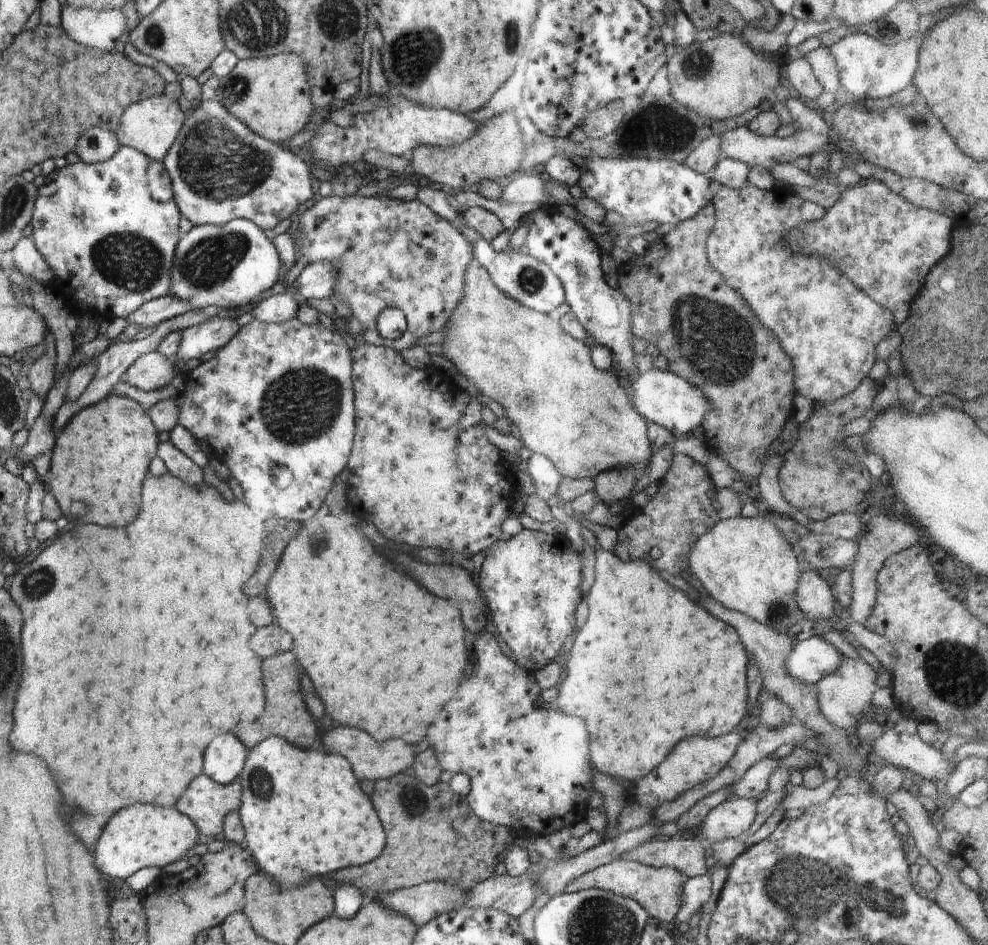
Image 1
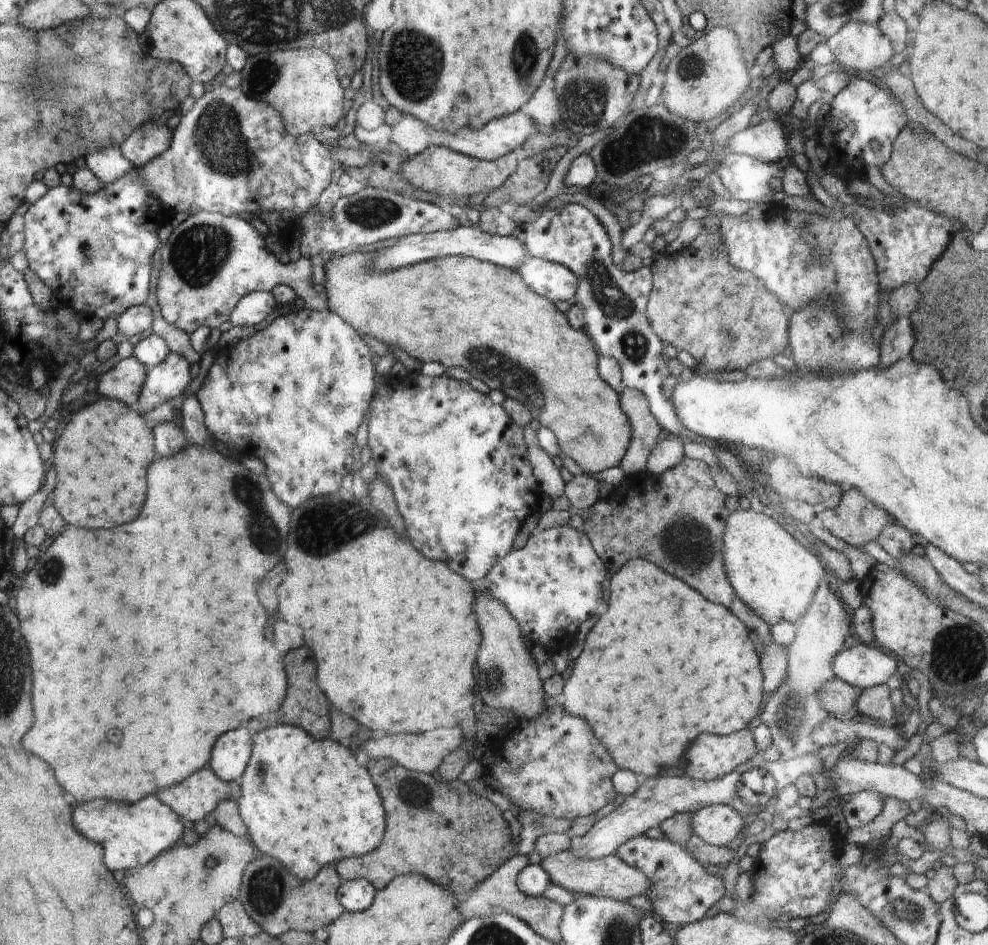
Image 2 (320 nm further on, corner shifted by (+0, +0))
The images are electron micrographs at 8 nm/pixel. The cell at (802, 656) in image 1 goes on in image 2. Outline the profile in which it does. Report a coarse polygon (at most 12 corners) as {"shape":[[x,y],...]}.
{"shape":[[859,642],[838,653],[836,677],[863,690],[897,673],[884,652]]}

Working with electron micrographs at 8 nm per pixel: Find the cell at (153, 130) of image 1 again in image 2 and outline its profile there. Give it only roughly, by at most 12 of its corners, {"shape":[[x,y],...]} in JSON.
{"shape":[[166,124],[138,127],[120,146],[138,169],[172,144]]}

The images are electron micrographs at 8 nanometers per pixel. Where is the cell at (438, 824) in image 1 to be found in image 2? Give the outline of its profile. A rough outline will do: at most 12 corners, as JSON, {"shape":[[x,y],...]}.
{"shape":[[372,777],[380,846],[334,864],[382,890],[400,872],[458,902],[518,854],[508,815],[464,781]]}

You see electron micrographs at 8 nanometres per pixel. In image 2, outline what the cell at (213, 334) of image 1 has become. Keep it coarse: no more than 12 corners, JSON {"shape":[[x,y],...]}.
{"shape":[[169,353],[146,373],[139,409],[182,396],[194,372]]}

